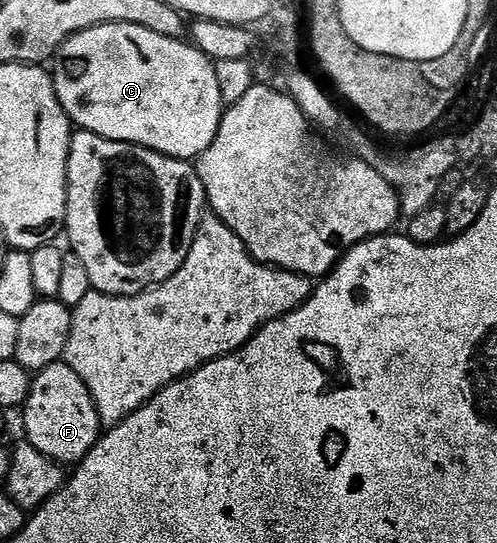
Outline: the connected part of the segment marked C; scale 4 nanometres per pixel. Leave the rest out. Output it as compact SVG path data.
M103 24L95 28L87 28L83 32L71 35L71 37L57 49L57 53L54 54L51 59L51 73L57 99L59 100L59 104L63 104L70 123L72 123L74 127L95 132L107 140L130 142L136 146L142 146L148 150L165 154L169 158L196 160L200 158L203 152L207 152L207 148L211 148L211 144L219 132L223 103L221 93L219 92L219 76L217 75L216 65L213 59L208 58L202 50L197 49L196 46L181 38L159 36L159 32L151 32L147 28L139 28L135 24Z

